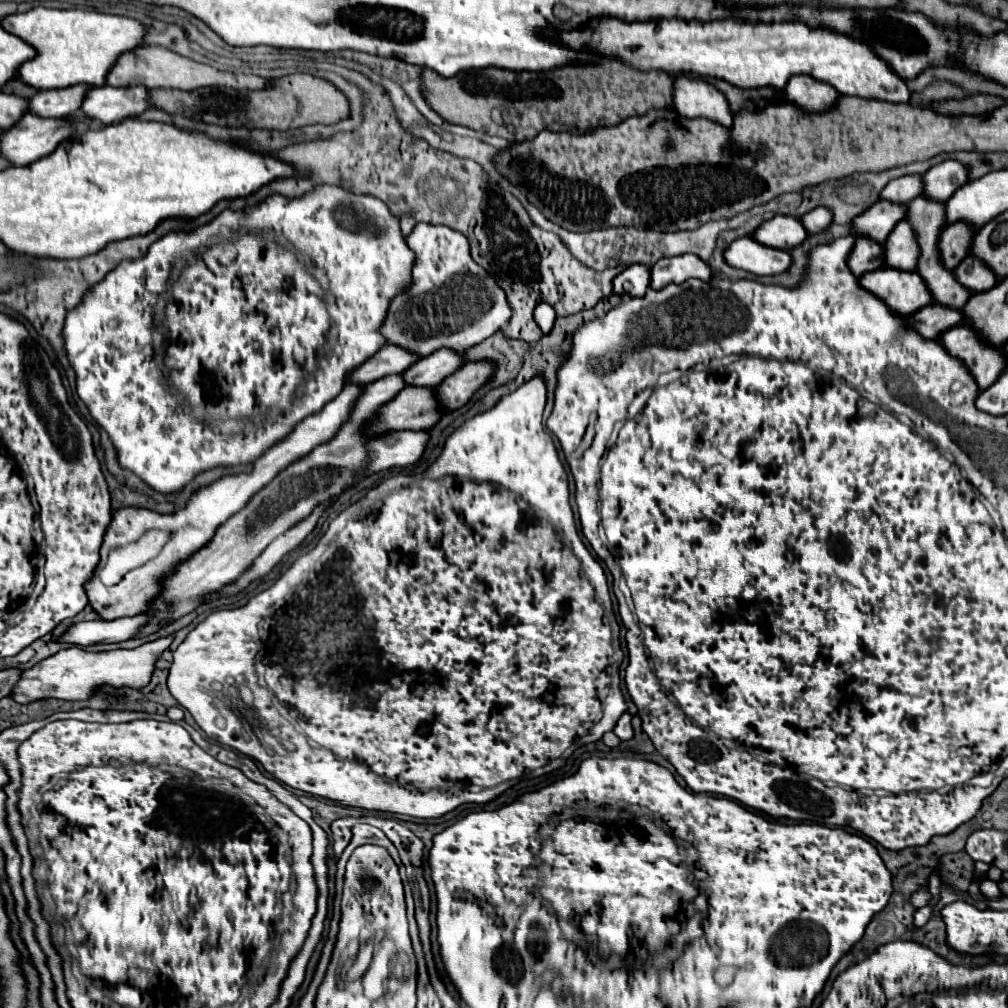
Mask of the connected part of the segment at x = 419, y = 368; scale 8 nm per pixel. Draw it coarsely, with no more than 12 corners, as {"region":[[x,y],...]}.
{"region":[[436,350],[410,366],[410,386],[438,386],[464,364],[464,352]]}

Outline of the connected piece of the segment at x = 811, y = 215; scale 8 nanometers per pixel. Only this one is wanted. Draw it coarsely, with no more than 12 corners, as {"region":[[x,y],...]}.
{"region":[[818,206],[802,216],[810,234],[826,230],[834,222],[832,210]]}

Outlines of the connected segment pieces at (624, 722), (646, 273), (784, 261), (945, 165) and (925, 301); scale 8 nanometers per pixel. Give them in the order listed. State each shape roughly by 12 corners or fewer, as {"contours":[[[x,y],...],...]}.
{"contours":[[[628,712],[618,718],[614,734],[620,740],[634,736]],[[630,264],[614,278],[616,294],[644,296],[650,268]],[[754,238],[734,240],[724,252],[730,266],[756,276],[782,274],[788,252]],[[956,160],[932,166],[922,178],[924,194],[946,202],[968,184]],[[880,268],[860,284],[896,314],[934,304],[918,272]]]}

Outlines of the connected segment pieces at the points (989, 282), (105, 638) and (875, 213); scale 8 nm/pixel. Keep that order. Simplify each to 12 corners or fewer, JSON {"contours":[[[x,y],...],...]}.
{"contours":[[[966,256],[956,266],[956,278],[972,292],[984,292],[998,284],[996,274]],[[134,618],[78,622],[60,638],[88,646],[122,642],[144,626]],[[878,200],[854,220],[854,232],[884,244],[904,206]]]}

